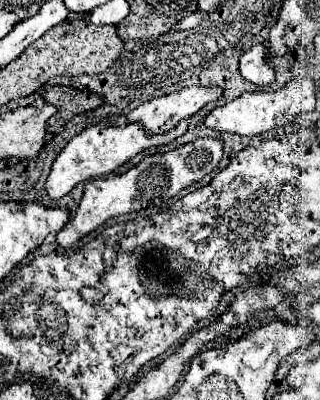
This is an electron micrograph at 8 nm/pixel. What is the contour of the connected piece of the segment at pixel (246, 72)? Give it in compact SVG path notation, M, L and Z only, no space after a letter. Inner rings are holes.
M255 45L241 55L239 73L245 81L259 85L259 87L269 87L275 81L273 67L265 61L265 47L263 45Z

